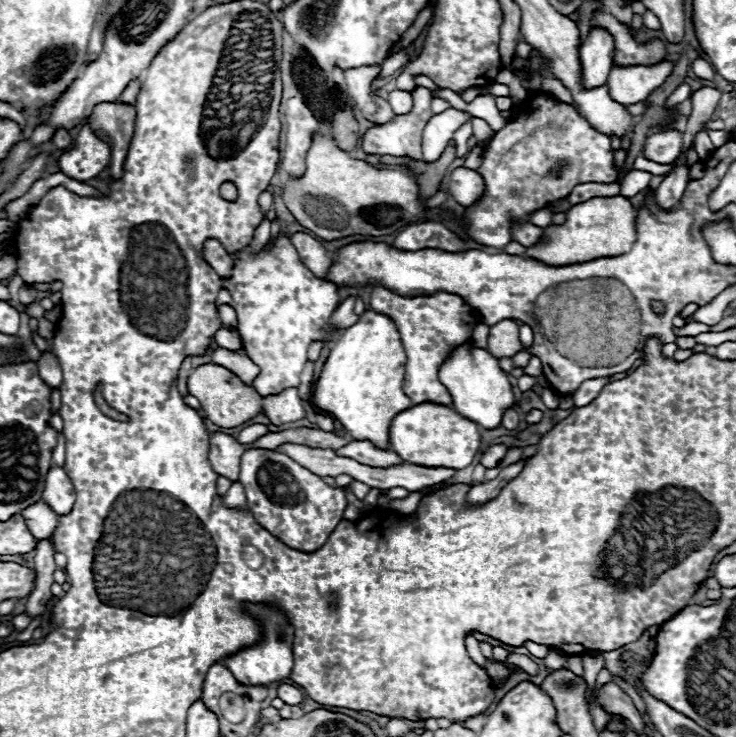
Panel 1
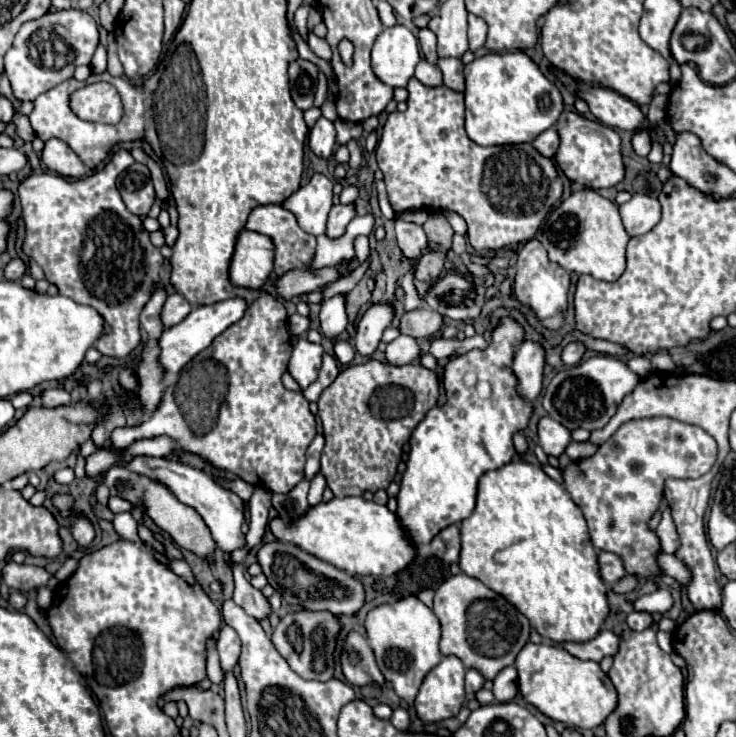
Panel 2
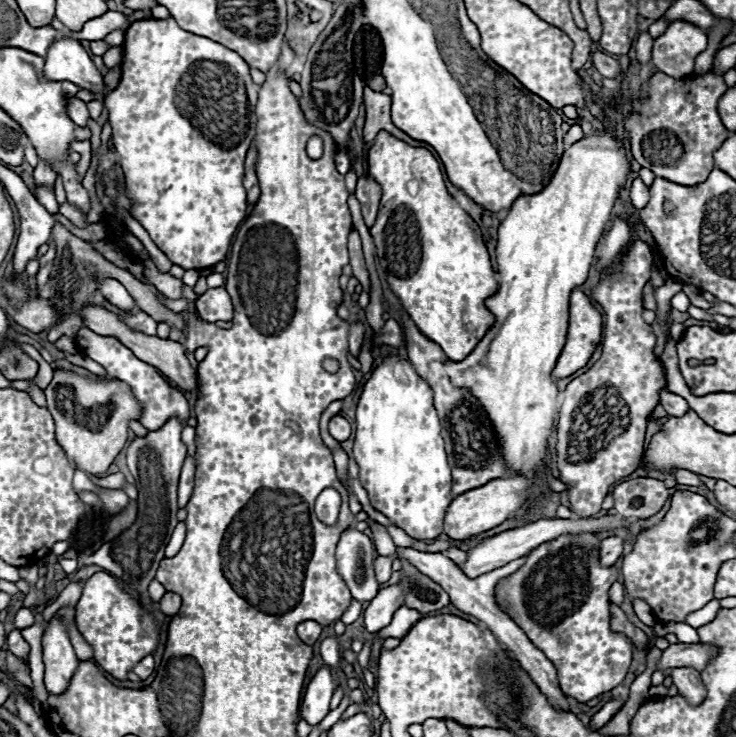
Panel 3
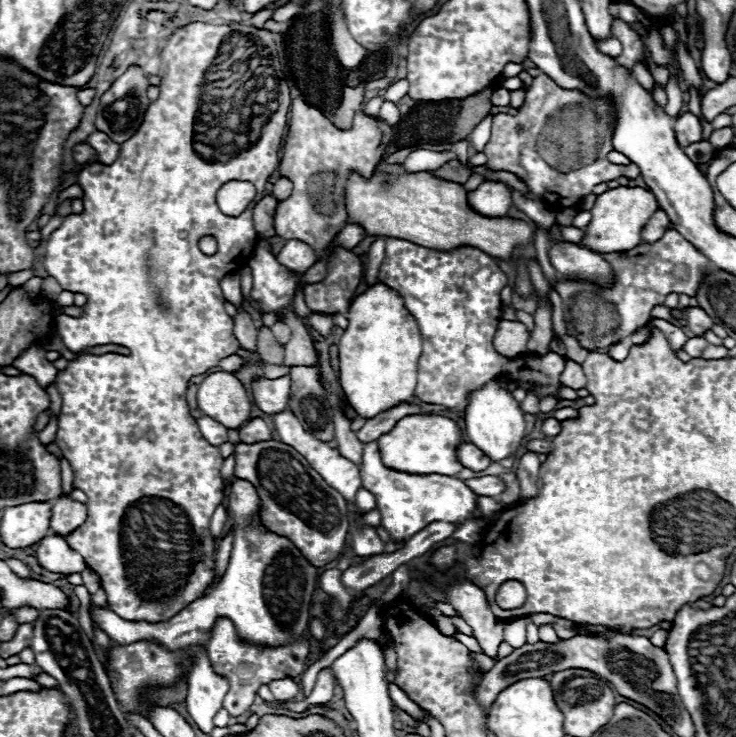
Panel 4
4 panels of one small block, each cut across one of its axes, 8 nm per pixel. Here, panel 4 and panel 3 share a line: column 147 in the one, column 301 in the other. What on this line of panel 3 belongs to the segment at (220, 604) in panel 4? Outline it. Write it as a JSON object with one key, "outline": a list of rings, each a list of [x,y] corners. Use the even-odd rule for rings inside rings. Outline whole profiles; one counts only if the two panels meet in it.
{"outline":[[[306,620],[306,622],[298,624],[298,636],[308,646],[312,646],[320,638],[320,632],[322,632],[322,626],[318,622],[314,622],[314,620]]]}

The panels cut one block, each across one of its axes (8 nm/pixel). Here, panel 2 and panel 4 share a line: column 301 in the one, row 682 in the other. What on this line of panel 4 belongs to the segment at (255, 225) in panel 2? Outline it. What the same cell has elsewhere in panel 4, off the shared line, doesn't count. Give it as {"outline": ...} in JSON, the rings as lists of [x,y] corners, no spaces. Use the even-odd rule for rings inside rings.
{"outline":[[[220,618],[212,630],[212,638],[206,644],[208,660],[212,664],[212,670],[218,676],[224,676],[228,680],[228,692],[224,696],[222,708],[230,716],[240,716],[248,712],[248,708],[254,704],[256,692],[262,684],[268,684],[272,680],[280,680],[280,676],[300,676],[306,668],[304,660],[310,650],[310,644],[306,640],[298,640],[290,646],[280,646],[280,648],[260,648],[260,646],[248,646],[242,644],[236,636],[236,630],[228,618]]]}

